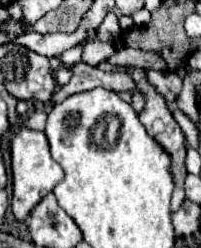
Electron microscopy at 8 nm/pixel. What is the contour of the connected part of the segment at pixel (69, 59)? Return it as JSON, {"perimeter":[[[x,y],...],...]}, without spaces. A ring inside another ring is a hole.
{"perimeter":[[[79,45],[79,47],[75,47],[75,49],[71,49],[71,51],[65,51],[59,59],[61,59],[61,65],[65,65],[65,67],[73,67],[73,65],[77,65],[79,61],[81,61],[81,51],[83,51],[83,45]]]}

